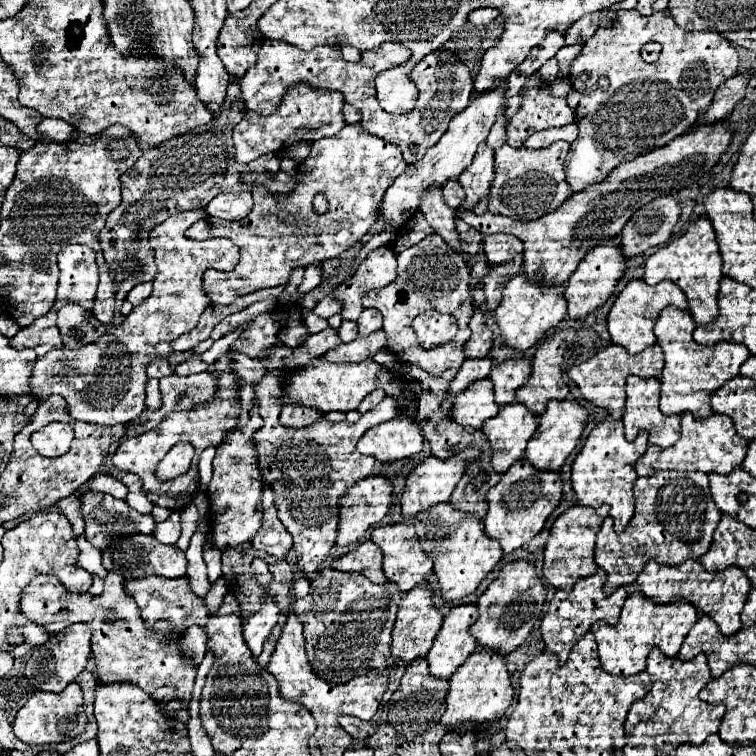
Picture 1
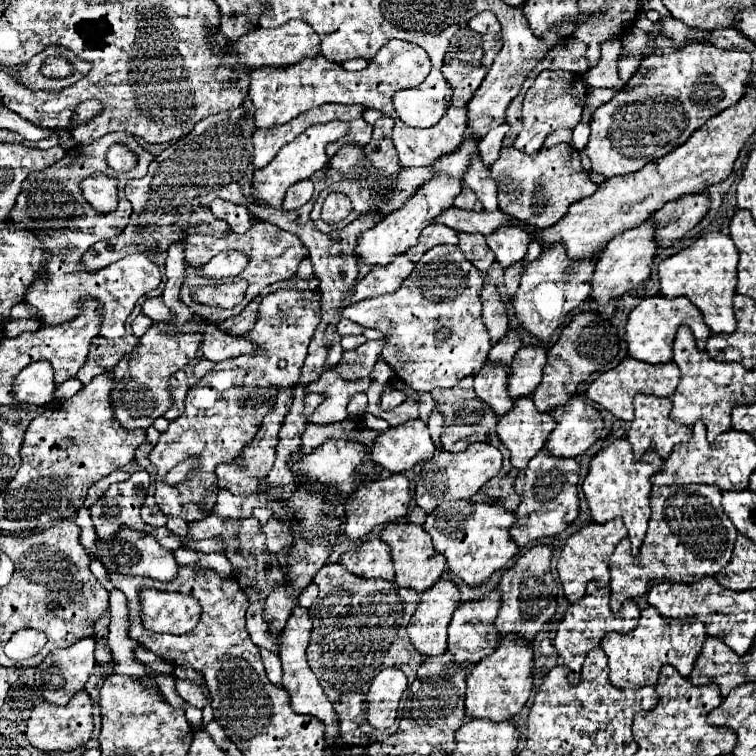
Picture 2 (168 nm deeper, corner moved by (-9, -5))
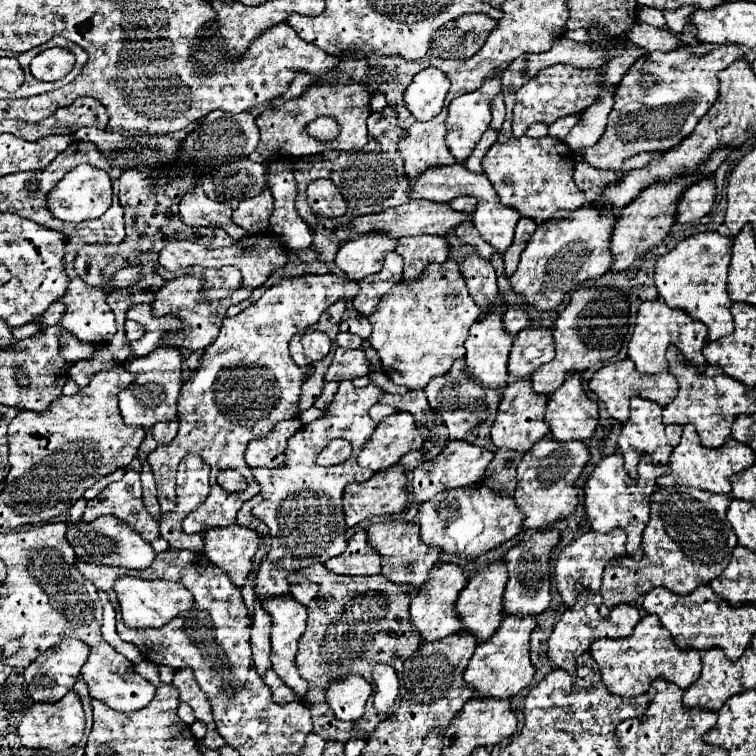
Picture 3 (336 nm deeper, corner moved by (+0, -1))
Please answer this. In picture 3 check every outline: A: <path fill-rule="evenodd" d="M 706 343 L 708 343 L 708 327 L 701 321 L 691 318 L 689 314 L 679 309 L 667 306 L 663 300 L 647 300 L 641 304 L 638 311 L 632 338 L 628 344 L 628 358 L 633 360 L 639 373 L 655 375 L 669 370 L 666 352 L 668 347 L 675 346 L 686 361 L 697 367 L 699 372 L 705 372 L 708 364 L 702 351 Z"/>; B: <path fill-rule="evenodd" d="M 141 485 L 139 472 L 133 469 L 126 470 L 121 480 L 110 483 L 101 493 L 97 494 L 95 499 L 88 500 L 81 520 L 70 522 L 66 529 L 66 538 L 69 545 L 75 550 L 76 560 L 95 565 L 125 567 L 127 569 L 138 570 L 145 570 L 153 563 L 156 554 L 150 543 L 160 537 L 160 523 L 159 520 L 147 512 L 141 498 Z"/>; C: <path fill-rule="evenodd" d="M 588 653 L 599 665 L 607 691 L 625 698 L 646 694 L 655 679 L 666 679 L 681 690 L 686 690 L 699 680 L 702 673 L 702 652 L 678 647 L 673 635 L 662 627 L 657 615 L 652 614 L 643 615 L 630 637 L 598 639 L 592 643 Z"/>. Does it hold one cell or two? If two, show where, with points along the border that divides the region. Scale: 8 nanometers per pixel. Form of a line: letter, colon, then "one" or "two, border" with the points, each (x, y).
A: one
B: two, border (82, 518), (92, 520), (101, 515), (111, 515), (120, 518), (149, 544)
C: one

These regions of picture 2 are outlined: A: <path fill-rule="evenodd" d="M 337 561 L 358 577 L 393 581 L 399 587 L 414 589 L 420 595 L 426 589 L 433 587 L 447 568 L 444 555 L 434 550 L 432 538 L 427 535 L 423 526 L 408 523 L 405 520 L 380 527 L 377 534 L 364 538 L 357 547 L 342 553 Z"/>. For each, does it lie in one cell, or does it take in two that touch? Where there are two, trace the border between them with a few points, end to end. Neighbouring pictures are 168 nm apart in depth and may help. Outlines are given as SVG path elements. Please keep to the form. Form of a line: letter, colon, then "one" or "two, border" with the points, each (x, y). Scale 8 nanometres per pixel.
A: two, border (376, 534), (389, 547), (394, 570), (393, 580)

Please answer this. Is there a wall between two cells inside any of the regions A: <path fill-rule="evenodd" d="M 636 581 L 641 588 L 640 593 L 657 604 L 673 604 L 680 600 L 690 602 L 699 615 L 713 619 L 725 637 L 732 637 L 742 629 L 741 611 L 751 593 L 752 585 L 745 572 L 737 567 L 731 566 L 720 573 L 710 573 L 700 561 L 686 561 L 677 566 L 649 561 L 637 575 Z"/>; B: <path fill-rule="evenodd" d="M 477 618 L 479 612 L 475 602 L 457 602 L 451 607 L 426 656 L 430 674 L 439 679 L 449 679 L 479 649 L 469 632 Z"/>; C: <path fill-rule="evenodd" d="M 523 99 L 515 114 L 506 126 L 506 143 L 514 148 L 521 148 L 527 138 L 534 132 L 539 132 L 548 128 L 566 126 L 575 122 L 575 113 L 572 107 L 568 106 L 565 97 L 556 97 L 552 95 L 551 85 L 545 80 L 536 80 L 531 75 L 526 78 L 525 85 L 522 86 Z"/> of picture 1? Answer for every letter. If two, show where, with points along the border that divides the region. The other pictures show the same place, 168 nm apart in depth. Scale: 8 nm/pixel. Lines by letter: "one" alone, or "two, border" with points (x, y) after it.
A: one
B: one
C: one

